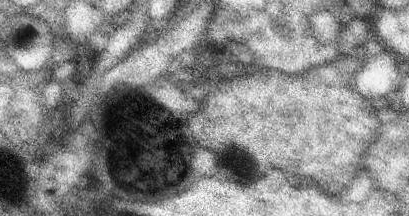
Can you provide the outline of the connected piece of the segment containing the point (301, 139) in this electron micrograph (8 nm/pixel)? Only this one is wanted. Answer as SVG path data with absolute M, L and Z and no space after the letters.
M356 47L350 55L340 53L336 61L308 69L302 75L284 75L282 71L274 69L256 69L256 73L242 73L230 79L220 79L220 59L216 57L210 65L200 65L198 69L204 85L208 85L208 81L216 81L216 91L210 93L206 87L200 109L188 115L186 123L194 141L200 147L216 153L220 173L232 181L240 181L242 177L246 179L256 173L262 175L266 169L274 167L300 179L312 179L320 187L328 189L330 195L336 195L344 191L344 187L360 169L364 169L364 151L376 139L380 129L378 109L374 109L370 101L352 87L354 73L360 71L368 59L370 53L364 47Z

